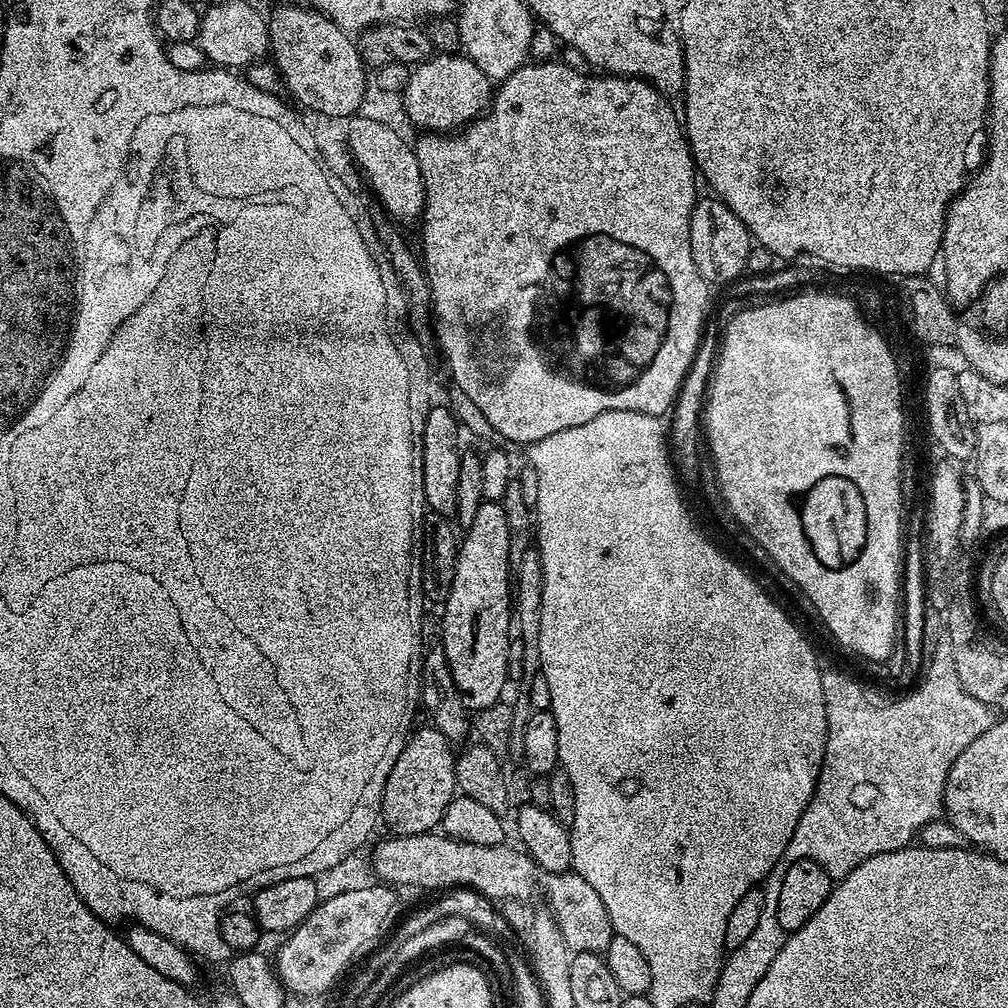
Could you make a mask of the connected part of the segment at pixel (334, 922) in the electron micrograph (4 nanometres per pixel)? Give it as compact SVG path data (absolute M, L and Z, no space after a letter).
M380 882L369 884L362 890L349 890L329 900L321 900L316 909L299 926L283 937L284 945L274 955L274 967L281 984L293 997L323 997L336 984L336 979L351 964L363 961L381 947L386 937L396 927L396 896L391 887Z

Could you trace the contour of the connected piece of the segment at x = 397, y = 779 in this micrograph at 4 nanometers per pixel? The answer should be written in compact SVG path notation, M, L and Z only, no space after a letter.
M431 726L417 727L404 743L402 754L391 761L381 800L382 820L397 836L413 836L433 831L443 821L444 811L457 795L456 756L453 745Z

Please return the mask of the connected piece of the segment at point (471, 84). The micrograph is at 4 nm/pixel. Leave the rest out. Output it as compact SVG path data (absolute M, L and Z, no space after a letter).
M433 54L429 56L428 59L423 60L421 64L415 65L415 67L413 67L411 71L409 71L408 84L404 87L402 99L404 99L404 112L406 115L408 115L408 120L410 123L417 124L418 127L424 128L420 130L427 130L429 133L432 134L444 134L447 133L449 130L456 130L459 129L461 126L467 126L471 124L477 116L487 112L491 105L493 95L493 81L488 80L486 78L486 74L482 74L482 70L478 70L478 66L474 66L474 62L468 59L467 56L463 54Z

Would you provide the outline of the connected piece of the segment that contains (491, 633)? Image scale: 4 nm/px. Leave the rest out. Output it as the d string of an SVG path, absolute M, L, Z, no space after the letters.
M486 502L482 506L478 506L478 515L474 518L474 522L470 522L470 526L463 533L462 539L458 544L456 554L456 569L454 576L451 578L447 586L448 599L442 605L442 643L444 653L446 654L446 662L450 666L450 674L454 674L454 686L458 690L458 694L462 694L462 702L470 710L482 709L486 706L494 706L501 702L500 684L504 684L504 678L508 674L508 650L510 641L508 639L514 636L514 607L513 593L514 588L510 583L510 565L508 563L508 555L510 554L510 528L506 522L506 510L500 502Z

